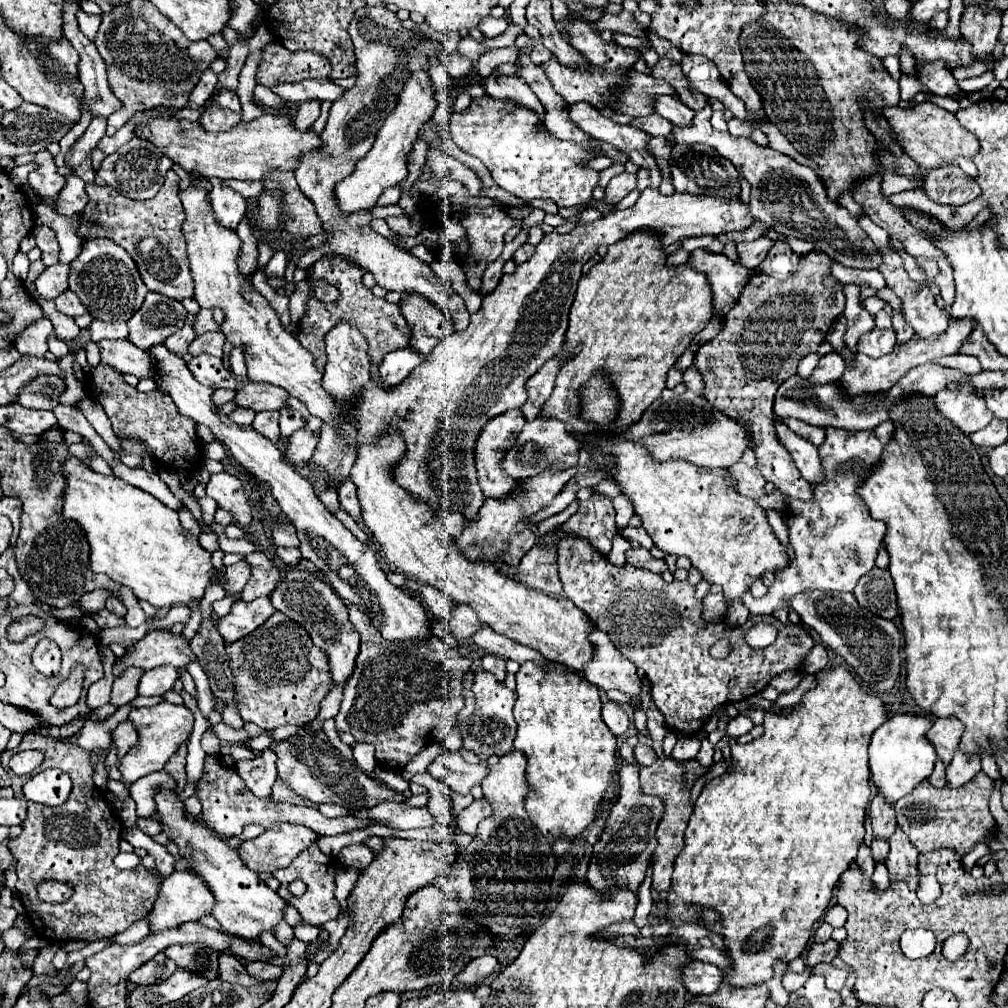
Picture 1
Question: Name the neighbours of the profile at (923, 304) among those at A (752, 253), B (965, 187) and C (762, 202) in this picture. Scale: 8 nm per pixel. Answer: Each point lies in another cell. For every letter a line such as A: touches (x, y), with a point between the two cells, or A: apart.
A: apart
B: apart
C: touches (871, 240)

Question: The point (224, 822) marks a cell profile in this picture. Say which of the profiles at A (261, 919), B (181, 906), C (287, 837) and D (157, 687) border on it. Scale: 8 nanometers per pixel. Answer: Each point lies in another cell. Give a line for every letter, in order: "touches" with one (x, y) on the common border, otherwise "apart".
A: touches (210, 829)
B: apart
C: touches (295, 824)
D: apart

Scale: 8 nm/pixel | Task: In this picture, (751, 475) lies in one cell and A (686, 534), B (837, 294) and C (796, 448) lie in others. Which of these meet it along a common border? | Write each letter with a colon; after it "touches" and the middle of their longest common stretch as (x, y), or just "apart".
A: touches (736, 488)
B: touches (758, 466)
C: apart

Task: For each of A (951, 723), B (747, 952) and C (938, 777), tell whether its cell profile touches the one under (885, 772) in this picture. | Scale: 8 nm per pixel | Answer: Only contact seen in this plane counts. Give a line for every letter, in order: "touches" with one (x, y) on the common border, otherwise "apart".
A: touches (931, 741)
B: touches (867, 752)
C: touches (933, 768)

